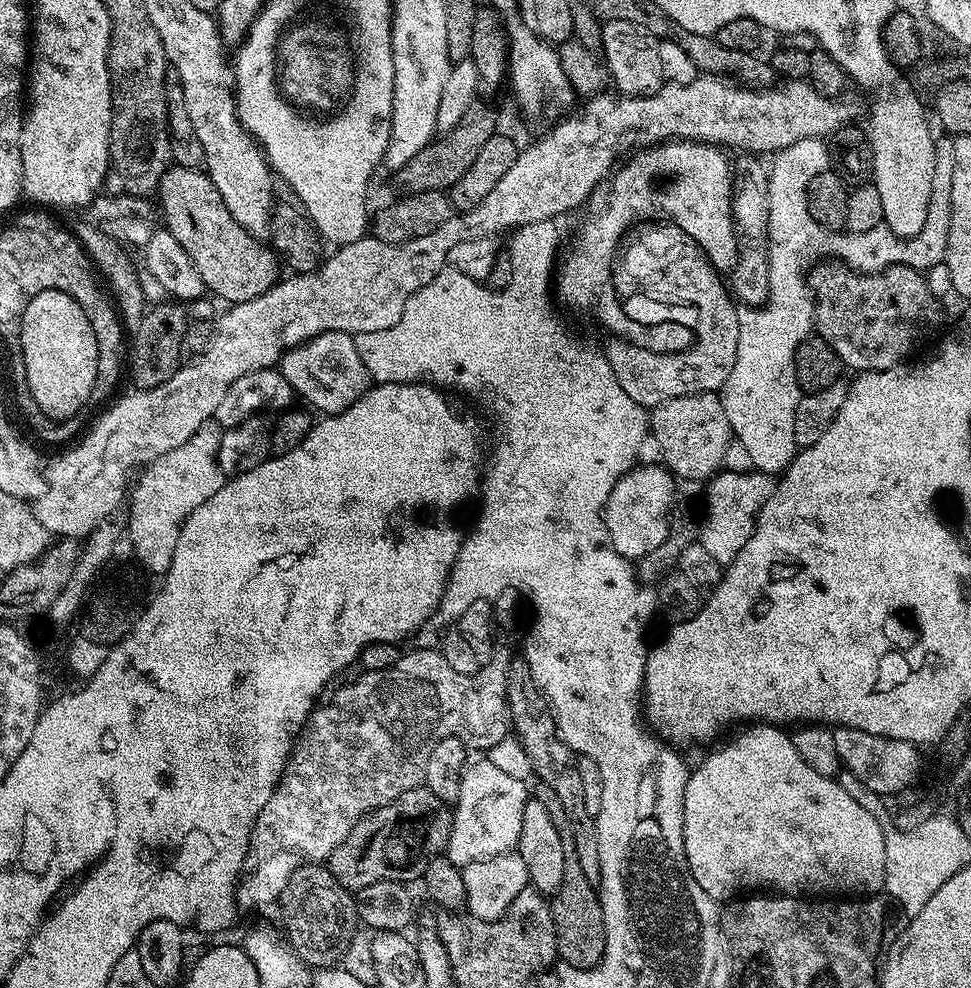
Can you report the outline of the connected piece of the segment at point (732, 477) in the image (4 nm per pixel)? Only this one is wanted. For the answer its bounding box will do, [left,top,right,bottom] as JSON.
[698,470,774,566]

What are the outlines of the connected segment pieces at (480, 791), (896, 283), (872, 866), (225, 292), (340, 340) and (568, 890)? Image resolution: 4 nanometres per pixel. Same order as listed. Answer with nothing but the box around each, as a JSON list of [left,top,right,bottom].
[[446,758,530,869],[810,262,941,373],[684,722,886,902],[158,167,282,305],[278,332,370,414],[551,874,606,968]]

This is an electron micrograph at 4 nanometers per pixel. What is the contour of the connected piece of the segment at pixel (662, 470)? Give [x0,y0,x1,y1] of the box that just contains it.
[602,462,677,562]

